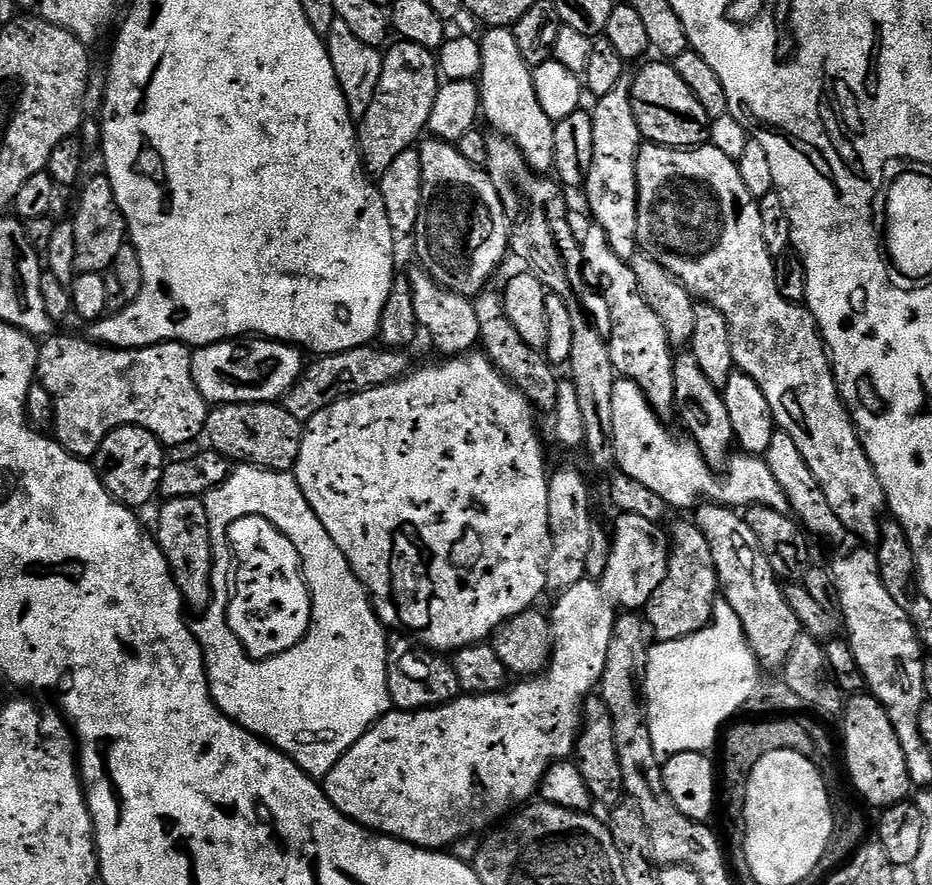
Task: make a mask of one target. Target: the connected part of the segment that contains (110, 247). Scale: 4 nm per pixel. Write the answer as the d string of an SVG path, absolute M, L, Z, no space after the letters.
M89 175L83 181L79 189L81 192L80 201L76 204L76 216L71 217L74 226L74 250L76 251L74 266L77 273L107 273L111 269L114 258L118 258L118 250L122 250L122 246L128 240L128 227L122 210L114 198L114 186L110 186L107 175L99 175L92 177Z

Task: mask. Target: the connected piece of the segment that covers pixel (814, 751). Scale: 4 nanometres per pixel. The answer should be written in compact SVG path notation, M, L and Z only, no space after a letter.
M792 714L785 715L783 718L744 718L744 719L748 719L748 720L742 721L741 724L733 723L731 727L729 727L727 731L723 733L723 736L722 736L722 748L724 744L724 768L722 764L722 804L723 804L723 807L724 807L724 804L726 807L728 807L728 816L730 819L736 820L736 822L743 821L744 803L746 802L746 786L750 782L750 774L754 770L754 766L758 766L758 762L762 762L762 758L766 758L766 754L770 754L774 750L790 750L791 752L797 752L798 754L802 754L808 759L808 761L816 765L817 770L820 772L820 775L824 777L829 789L836 790L836 787L839 786L840 776L842 780L842 768L841 768L841 765L838 763L838 748L837 748L837 745L836 745L836 748L834 745L832 745L832 740L830 737L828 737L828 732L826 729L823 728L822 725L815 724L815 722L812 720L800 720L804 718L797 718L795 715L792 715Z

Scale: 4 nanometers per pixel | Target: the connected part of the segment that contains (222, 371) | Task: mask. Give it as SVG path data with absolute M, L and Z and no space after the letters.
M237 338L224 340L220 344L208 344L204 348L195 349L192 353L192 369L194 382L205 400L217 404L271 404L283 401L285 394L298 382L304 372L306 360L303 360L299 347L284 344L281 340L265 340L263 338Z

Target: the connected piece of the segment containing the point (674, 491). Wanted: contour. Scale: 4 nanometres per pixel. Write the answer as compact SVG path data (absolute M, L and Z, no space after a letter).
M617 379L614 386L612 411L614 421L614 450L616 451L616 462L619 471L625 476L634 478L634 482L642 482L642 486L647 486L649 490L654 490L654 494L659 494L667 502L669 509L688 508L688 510L692 510L695 509L697 504L707 498L709 501L718 504L727 504L728 507L737 510L747 510L754 504L761 504L762 506L770 506L779 512L789 511L786 494L782 490L782 486L778 486L774 474L770 474L770 466L767 459L747 454L736 454L728 461L726 471L723 474L717 474L702 458L698 446L691 438L679 440L664 425L667 423L662 419L660 413L655 408L652 408L646 398L646 394L642 394L640 387L632 380Z

